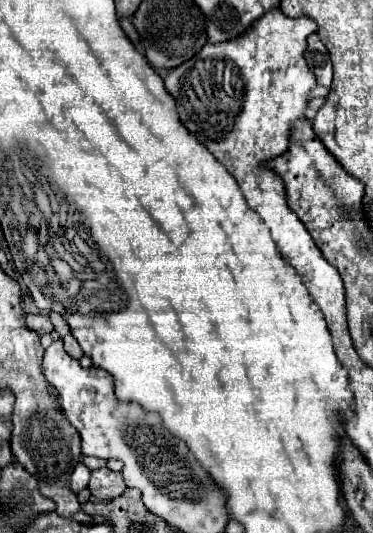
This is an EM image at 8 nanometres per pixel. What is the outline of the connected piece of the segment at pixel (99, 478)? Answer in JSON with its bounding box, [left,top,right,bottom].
[88,468,124,500]

